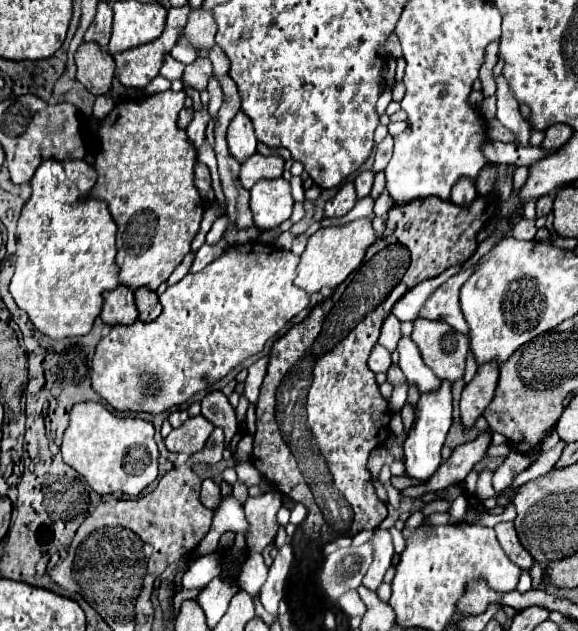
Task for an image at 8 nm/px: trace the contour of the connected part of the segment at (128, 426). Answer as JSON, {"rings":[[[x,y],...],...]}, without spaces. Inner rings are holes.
{"rings":[[[92,401],[72,407],[70,425],[62,441],[62,457],[100,495],[120,491],[136,497],[158,477],[158,447],[152,423],[134,417],[116,417],[104,405]]]}

